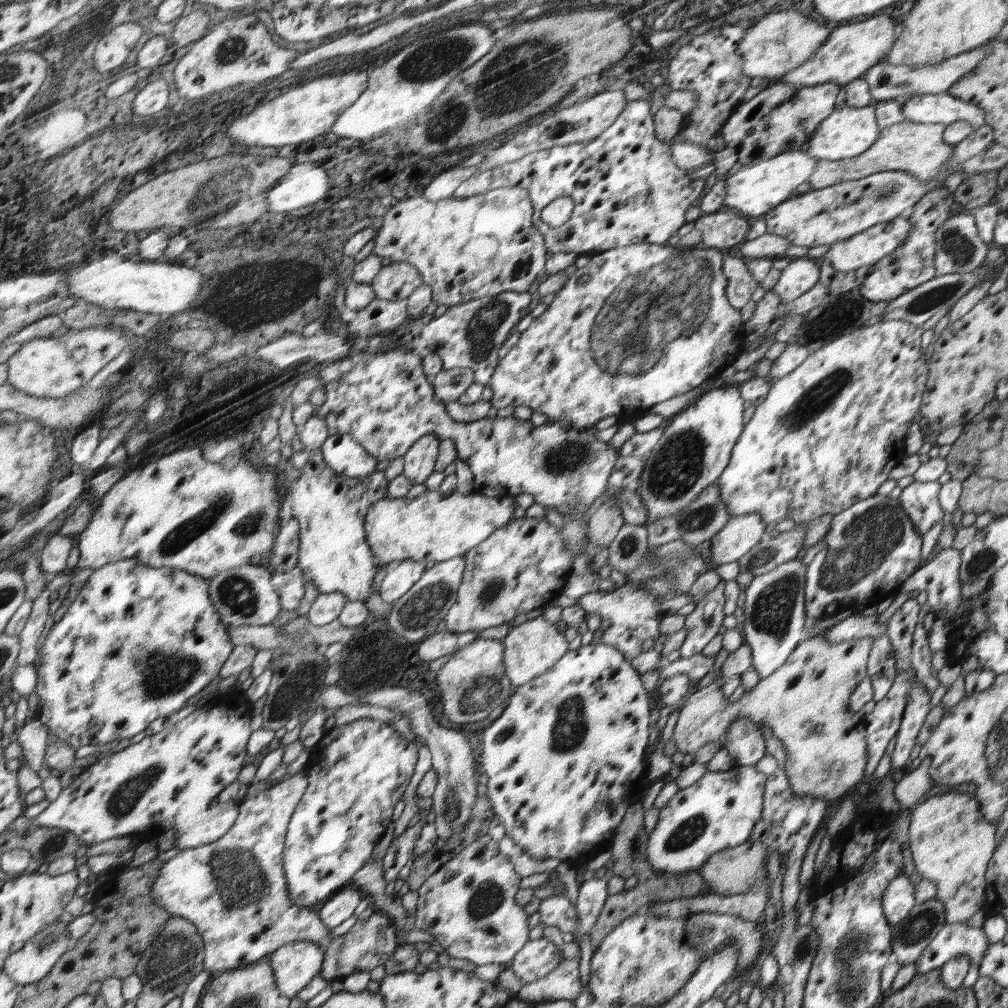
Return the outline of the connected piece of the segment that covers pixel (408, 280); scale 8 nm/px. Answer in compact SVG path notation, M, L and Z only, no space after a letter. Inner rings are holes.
M400 262L382 268L369 286L374 290L376 299L405 300L422 284L416 268L410 263Z

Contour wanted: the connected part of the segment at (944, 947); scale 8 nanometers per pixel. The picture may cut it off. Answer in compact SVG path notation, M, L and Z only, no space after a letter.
M946 923L918 957L916 972L918 975L926 974L960 955L968 955L970 962L979 964L989 946L982 927Z

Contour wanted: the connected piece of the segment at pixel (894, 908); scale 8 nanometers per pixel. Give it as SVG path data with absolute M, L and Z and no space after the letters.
M900 875L895 878L885 890L883 910L888 922L893 925L900 922L915 905L915 884L910 878Z

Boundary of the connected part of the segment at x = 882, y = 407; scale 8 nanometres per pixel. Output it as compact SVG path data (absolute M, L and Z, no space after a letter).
M875 319L854 332L844 333L829 341L828 345L808 355L808 358L798 368L792 370L791 374L773 380L764 402L751 410L748 426L744 426L742 434L732 449L730 462L718 477L719 497L728 506L728 513L733 517L758 513L766 525L771 522L780 523L786 519L793 520L796 524L810 524L825 515L834 516L843 513L855 505L856 501L863 501L876 495L878 486L888 480L888 472L894 466L898 466L900 461L906 457L905 444L908 428L910 428L910 424L920 408L920 398L923 398L922 394L925 393L928 364L926 364L924 352L920 348L922 332L924 330L920 326L914 326L905 320L880 321Z

